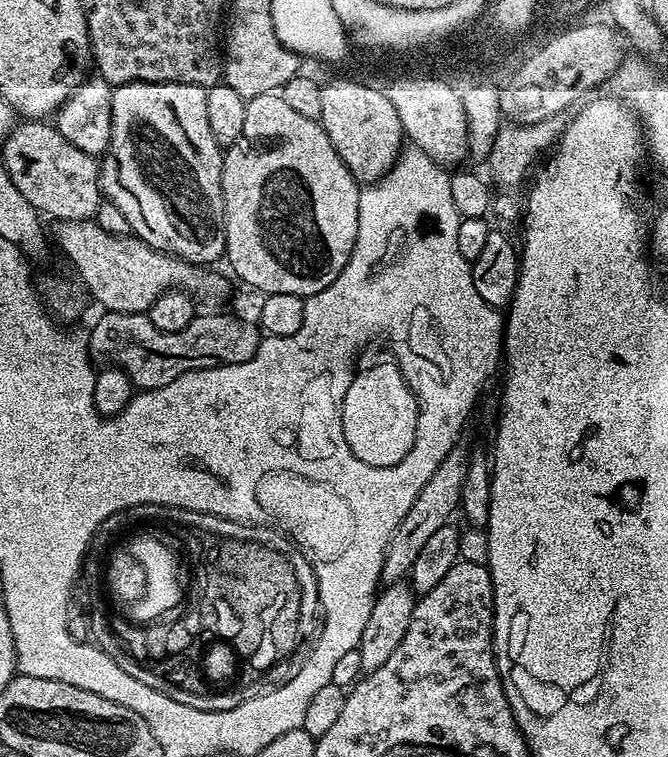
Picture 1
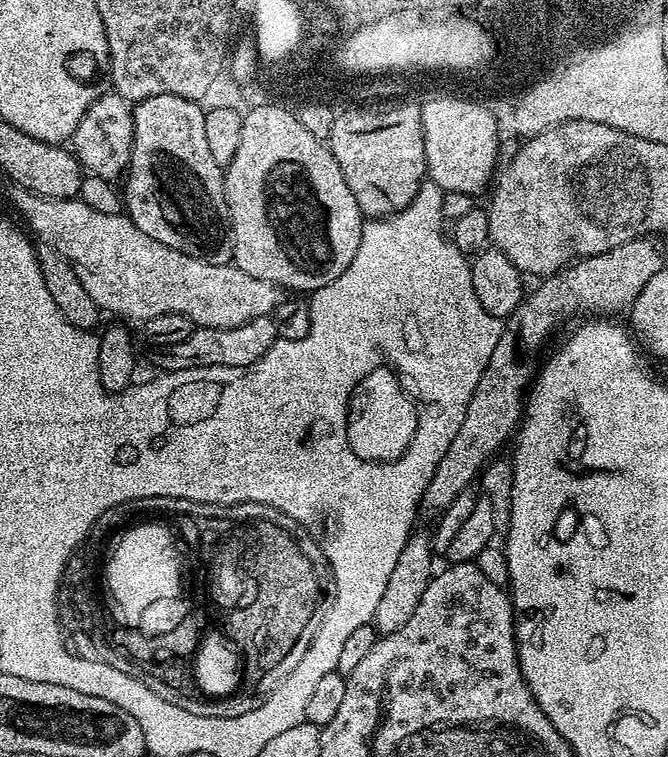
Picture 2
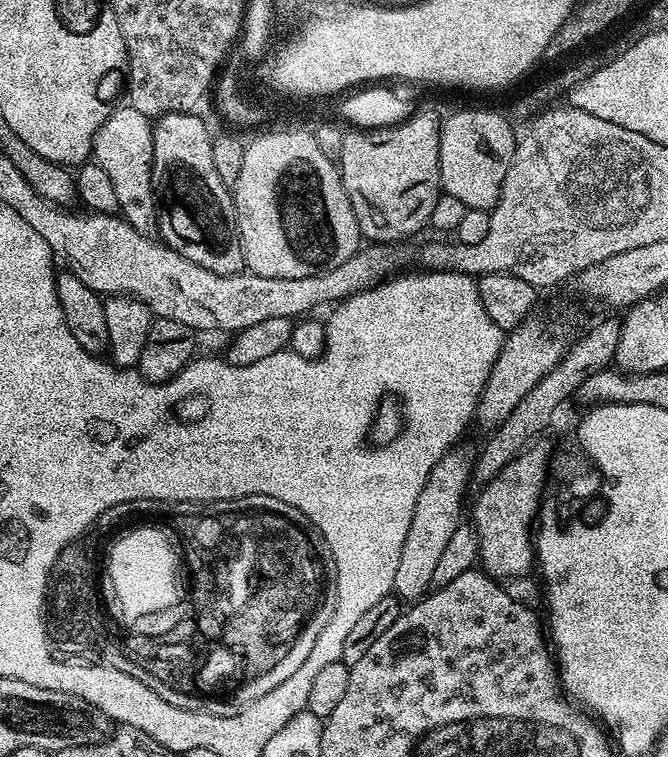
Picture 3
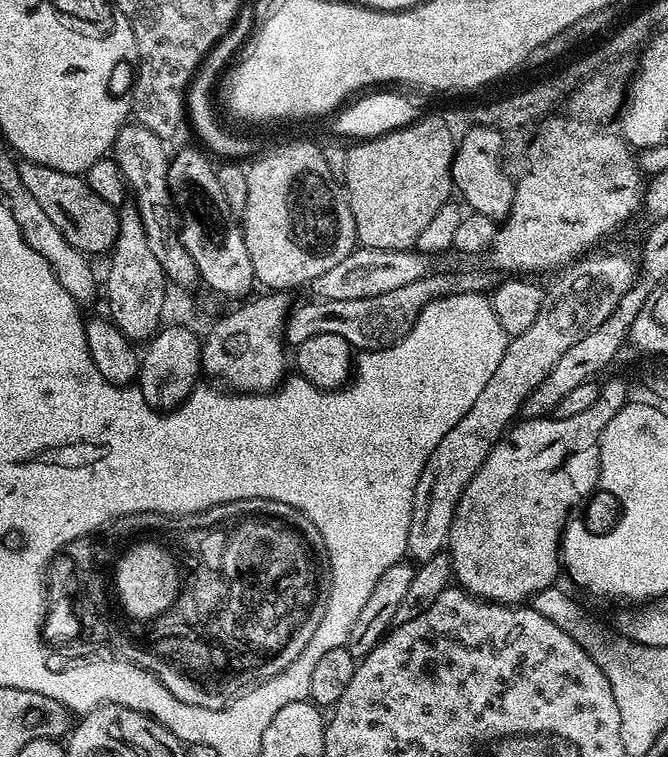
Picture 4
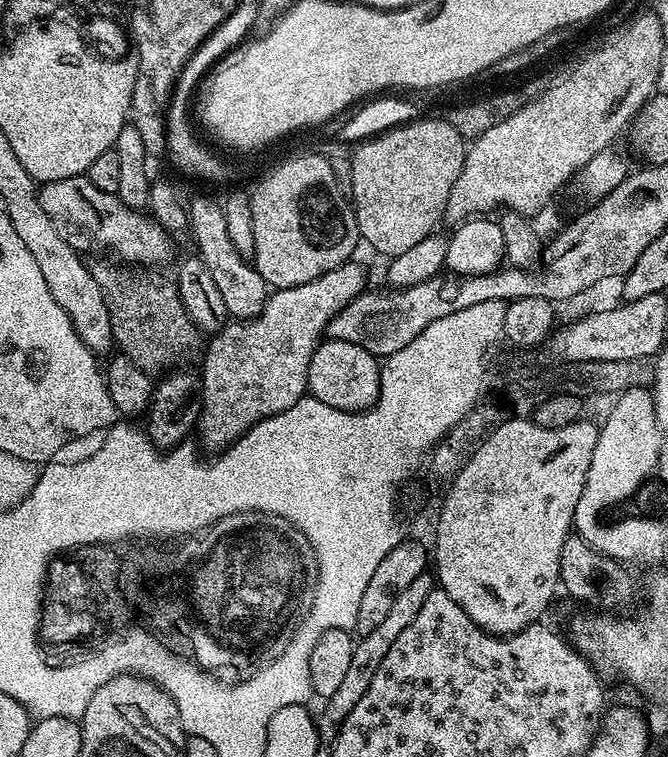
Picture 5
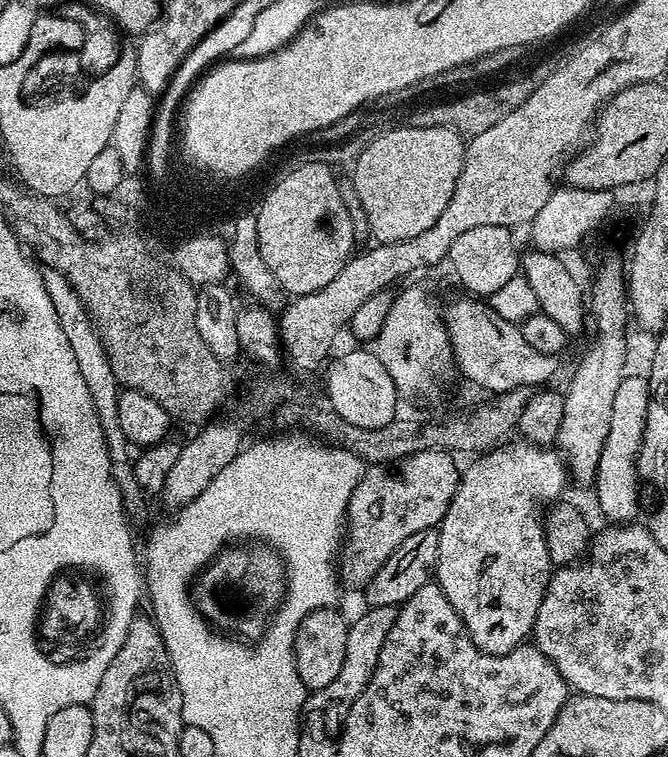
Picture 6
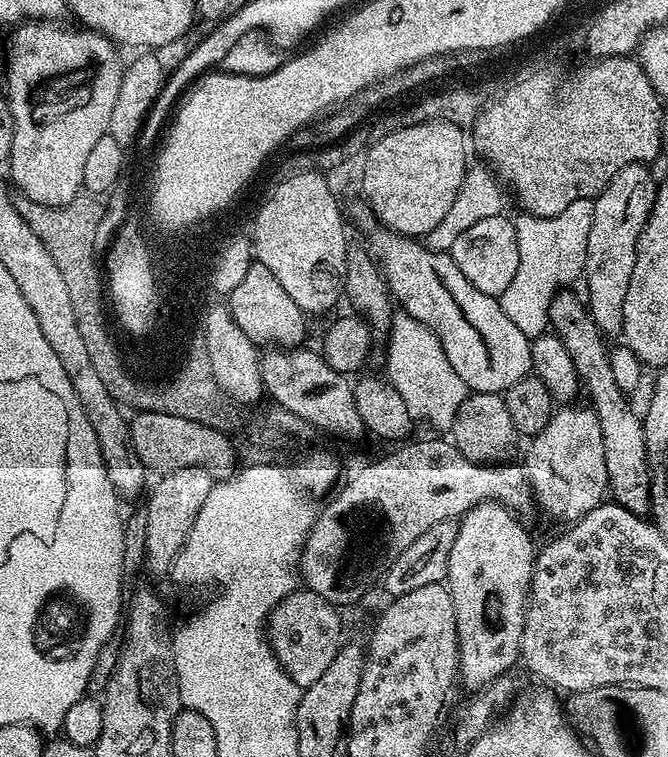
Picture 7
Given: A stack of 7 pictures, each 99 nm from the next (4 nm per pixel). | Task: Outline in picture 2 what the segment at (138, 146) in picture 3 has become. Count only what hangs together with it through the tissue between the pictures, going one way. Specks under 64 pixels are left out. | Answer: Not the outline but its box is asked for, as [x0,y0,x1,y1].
[70,90,134,182]

